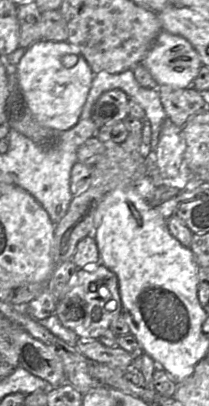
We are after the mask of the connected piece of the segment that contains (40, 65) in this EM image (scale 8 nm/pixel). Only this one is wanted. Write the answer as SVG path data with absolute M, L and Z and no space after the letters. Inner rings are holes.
M36 41L26 49L26 52L18 62L17 72L19 84L27 104L41 125L59 131L65 131L77 124L94 78L94 72L90 64L86 61L77 45L69 41ZM67 54L75 54L78 57L76 64L71 67L67 67L63 63L63 57Z

